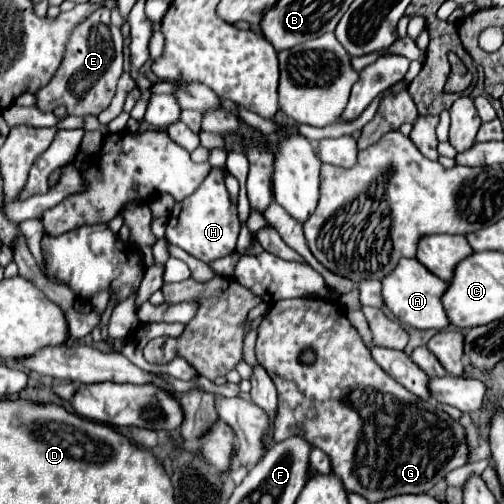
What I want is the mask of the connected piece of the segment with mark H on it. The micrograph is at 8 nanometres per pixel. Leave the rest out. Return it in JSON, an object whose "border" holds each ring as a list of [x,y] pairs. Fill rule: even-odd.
{"border":[[[212,168],[206,180],[190,194],[186,200],[178,202],[178,216],[176,220],[168,220],[166,226],[166,238],[192,254],[198,260],[212,262],[216,258],[222,258],[236,248],[240,232],[240,222],[238,222],[238,212],[236,204],[230,198],[230,192],[224,184],[224,172],[220,168]]]}

